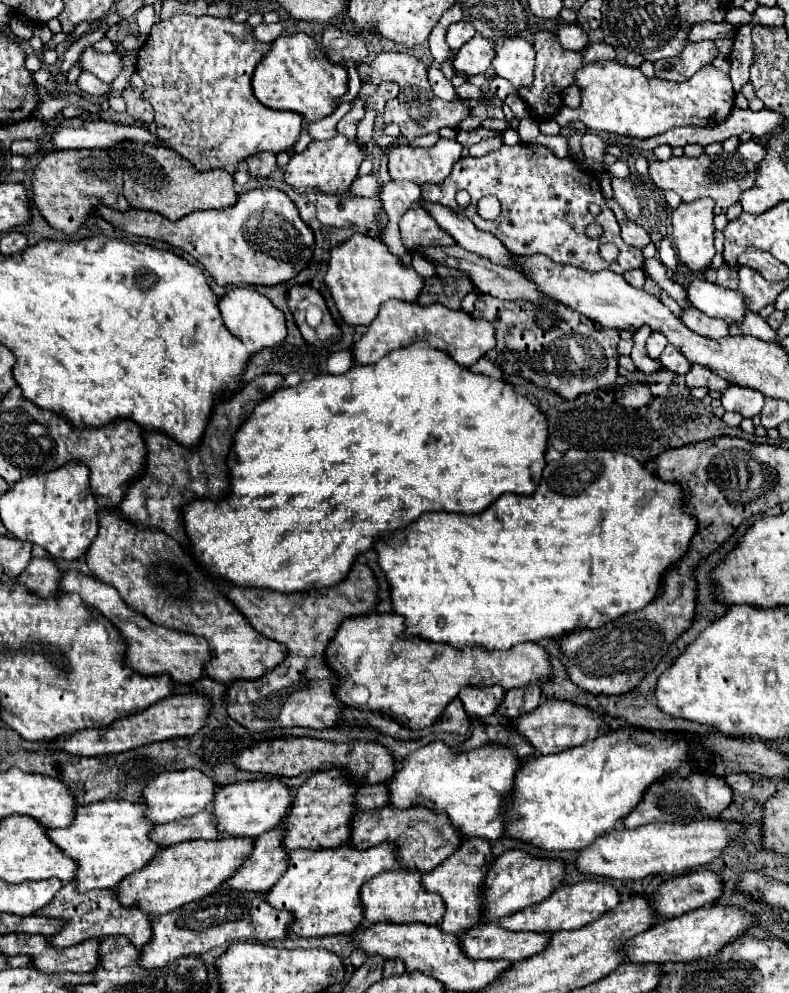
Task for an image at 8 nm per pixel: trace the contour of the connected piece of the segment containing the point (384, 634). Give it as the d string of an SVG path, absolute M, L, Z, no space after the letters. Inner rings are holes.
M378 612L368 614L368 616L348 618L342 622L340 630L336 632L336 636L332 638L332 642L328 646L328 664L332 668L336 668L340 678L348 678L348 684L342 684L336 690L336 696L340 700L344 700L346 706L360 708L360 710L378 710L412 730L432 726L438 720L438 716L444 712L446 704L450 700L454 700L458 696L460 688L464 688L464 686L500 684L504 690L510 690L510 688L520 688L526 684L540 682L542 678L552 680L552 676L554 676L554 668L548 660L548 652L542 646L538 646L536 642L518 644L516 648L504 650L504 652L500 652L500 650L488 652L486 648L452 648L450 644L436 644L432 640L408 636L404 616L378 614ZM356 688L366 688L368 698L364 700L364 696L358 696L358 698L362 698L362 700L358 700L354 696Z

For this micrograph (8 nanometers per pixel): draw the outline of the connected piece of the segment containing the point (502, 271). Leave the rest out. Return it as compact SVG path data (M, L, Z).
M457 244L453 246L438 246L437 248L418 248L418 252L424 254L428 260L434 260L434 262L440 262L444 266L458 268L458 270L466 272L470 276L470 280L474 282L474 286L482 294L490 294L490 296L496 296L496 298L502 298L502 300L526 300L526 302L530 302L530 304L534 304L538 308L548 300L548 296L544 296L542 292L536 292L536 288L532 288L532 284L528 284L528 280L524 280L524 274L520 274L518 270L496 266L490 260L480 258L478 254L462 250Z

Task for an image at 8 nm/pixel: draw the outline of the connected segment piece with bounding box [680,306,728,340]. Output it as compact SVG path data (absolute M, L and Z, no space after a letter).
M692 306L690 308L682 308L680 318L690 330L694 330L700 336L716 338L716 340L728 336L728 324L724 324L724 320L716 320L716 318L704 316L704 312L700 312L700 310L692 308Z

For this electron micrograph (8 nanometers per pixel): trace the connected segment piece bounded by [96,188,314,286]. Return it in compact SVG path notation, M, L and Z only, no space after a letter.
M258 188L258 190L244 192L238 196L238 202L234 204L234 208L194 212L192 216L184 216L184 220L178 220L178 222L164 220L164 216L160 216L158 212L144 212L144 210L136 210L136 208L130 208L128 212L118 212L118 210L112 210L104 204L96 206L96 212L106 222L110 222L116 228L122 228L134 236L162 240L162 242L168 242L180 250L186 250L210 272L210 276L220 286L230 286L230 284L234 284L234 286L240 286L240 284L268 284L268 286L272 286L278 282L286 282L286 280L294 278L310 262L312 252L314 252L312 230L300 220L298 210L292 204L292 200L276 188Z

